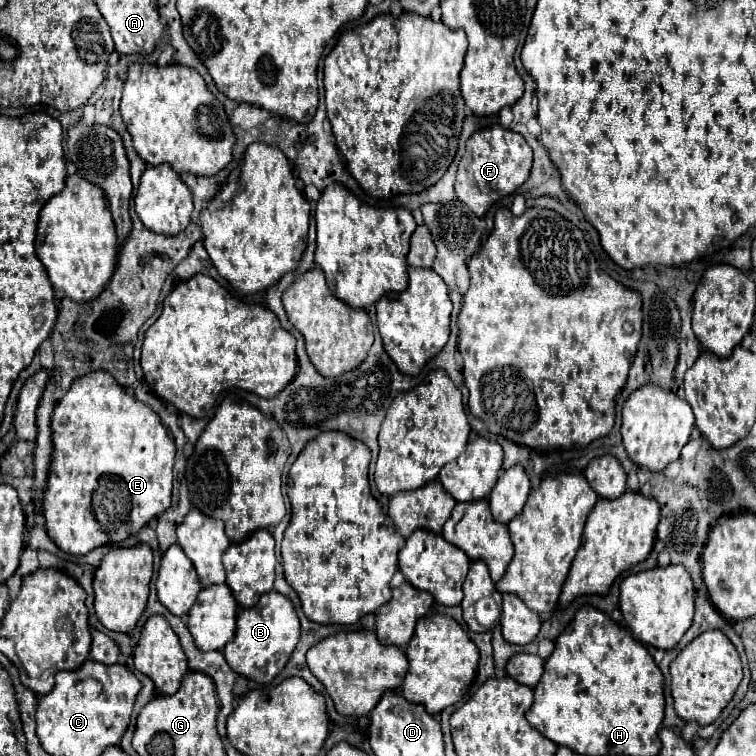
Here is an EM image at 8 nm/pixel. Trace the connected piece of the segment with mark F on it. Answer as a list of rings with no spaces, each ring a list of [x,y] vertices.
[[[503,126],[481,128],[467,140],[467,148],[457,170],[455,194],[463,204],[467,204],[469,210],[473,210],[477,216],[483,216],[493,202],[515,192],[527,180],[531,164],[533,152],[523,136]]]

